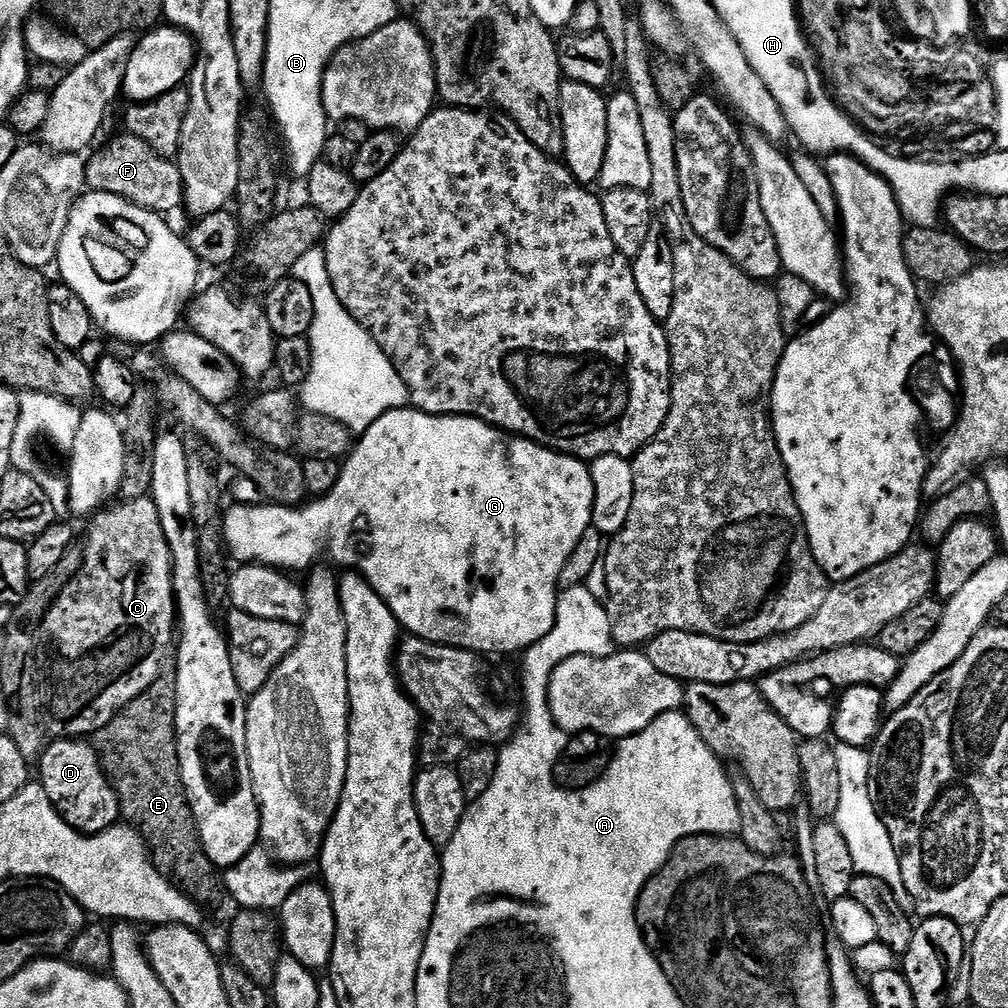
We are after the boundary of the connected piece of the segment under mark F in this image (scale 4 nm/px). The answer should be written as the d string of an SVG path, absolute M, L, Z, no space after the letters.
M124 134L121 140L104 148L86 164L86 184L93 192L109 192L128 200L138 207L148 208L159 214L169 214L185 203L184 179L179 163L167 156L158 156L142 138Z

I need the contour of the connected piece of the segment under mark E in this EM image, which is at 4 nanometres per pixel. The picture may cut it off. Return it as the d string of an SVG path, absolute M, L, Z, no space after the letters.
M163 678L154 682L148 692L130 702L123 711L117 712L106 727L95 733L94 744L113 788L120 795L123 819L144 837L156 869L168 877L185 896L196 902L205 902L214 899L219 892L221 894L222 876L200 840L200 825L196 823L188 789L184 786L184 775L180 772L180 745L176 742L175 714L176 686L171 679Z

